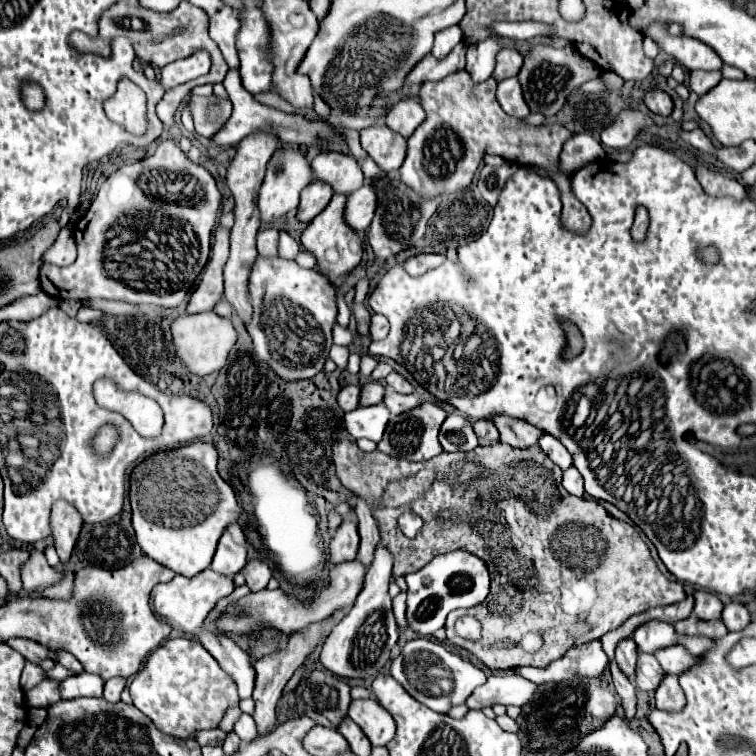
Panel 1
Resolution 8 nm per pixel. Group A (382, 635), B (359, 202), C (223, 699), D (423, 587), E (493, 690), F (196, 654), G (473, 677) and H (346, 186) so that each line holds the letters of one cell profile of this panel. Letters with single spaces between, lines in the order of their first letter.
A
B
C F
D
E
G
H

